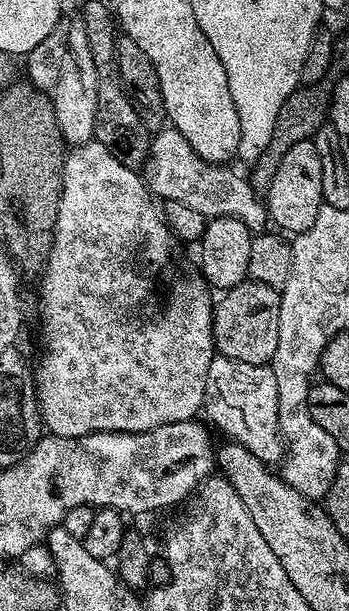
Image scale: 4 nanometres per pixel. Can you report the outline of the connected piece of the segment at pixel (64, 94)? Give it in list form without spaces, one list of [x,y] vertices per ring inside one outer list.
[[[75,20],[75,23],[72,21],[67,27],[67,59],[63,65],[63,74],[49,94],[57,116],[57,128],[68,147],[84,146],[95,137],[98,83],[93,52],[89,48],[89,36],[85,36],[85,24],[81,20]]]

